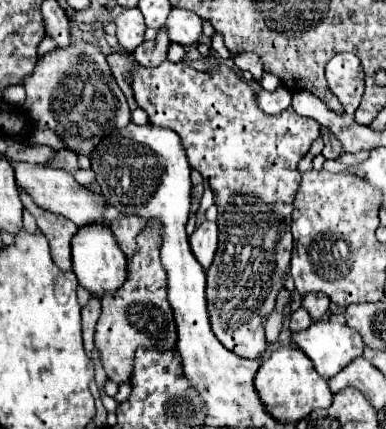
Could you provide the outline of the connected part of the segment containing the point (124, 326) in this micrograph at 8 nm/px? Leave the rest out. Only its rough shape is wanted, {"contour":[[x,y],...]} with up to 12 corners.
{"contour":[[159,223],[103,295],[95,347],[125,383],[137,347],[175,349]]}

